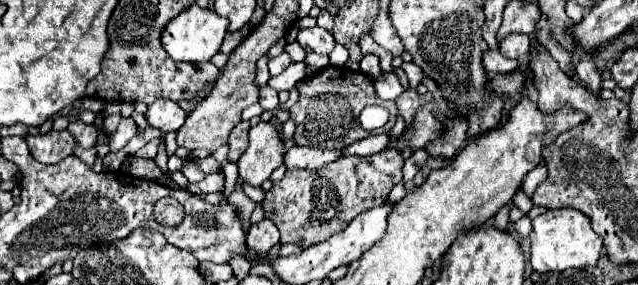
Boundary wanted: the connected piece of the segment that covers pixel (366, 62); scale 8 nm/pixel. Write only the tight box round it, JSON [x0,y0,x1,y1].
[361,54,381,78]

